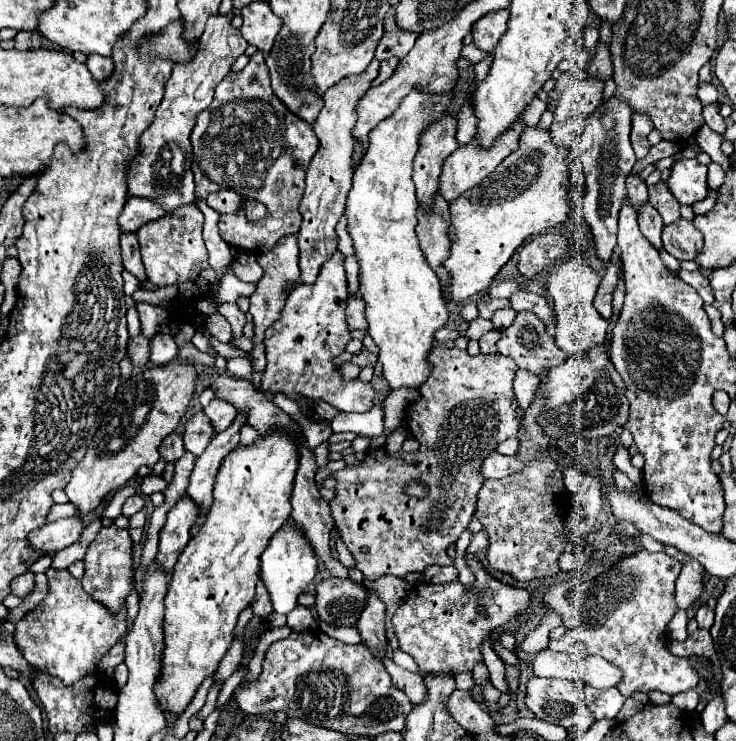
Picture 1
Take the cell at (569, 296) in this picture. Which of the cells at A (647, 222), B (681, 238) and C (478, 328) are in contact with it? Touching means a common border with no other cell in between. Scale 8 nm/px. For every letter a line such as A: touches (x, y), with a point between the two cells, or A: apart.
A: apart
B: apart
C: apart

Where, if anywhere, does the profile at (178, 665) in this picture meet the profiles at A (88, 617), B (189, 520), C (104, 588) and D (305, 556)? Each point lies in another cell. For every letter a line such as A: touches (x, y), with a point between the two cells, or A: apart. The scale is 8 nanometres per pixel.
A: apart
B: touches (179, 556)
C: apart
D: touches (266, 546)

